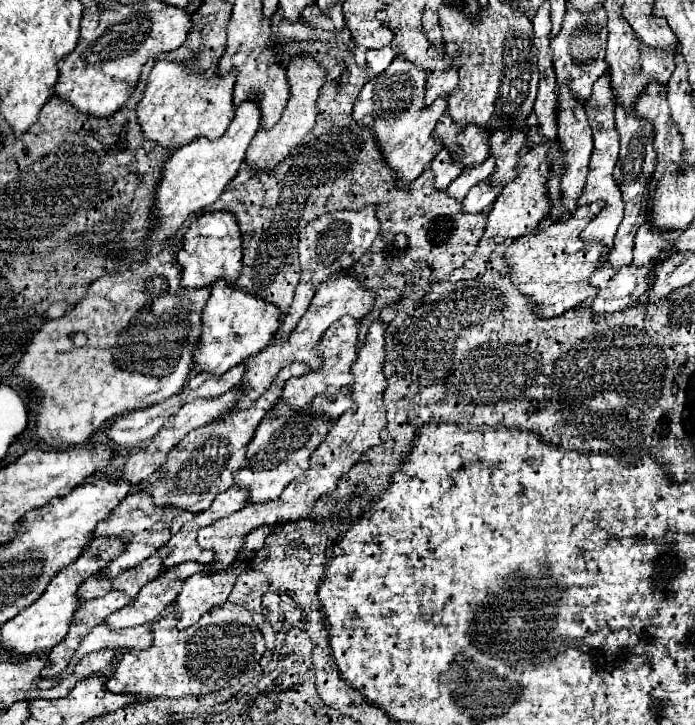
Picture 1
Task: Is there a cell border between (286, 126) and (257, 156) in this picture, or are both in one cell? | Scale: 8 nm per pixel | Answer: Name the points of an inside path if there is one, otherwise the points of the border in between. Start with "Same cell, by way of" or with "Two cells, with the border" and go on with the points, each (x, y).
Same cell, by way of (269, 140)

